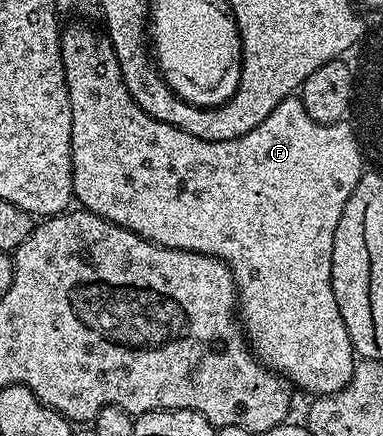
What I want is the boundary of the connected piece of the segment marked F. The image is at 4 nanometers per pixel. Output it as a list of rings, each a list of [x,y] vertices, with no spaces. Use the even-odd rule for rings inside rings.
[[[72,25],[69,29],[67,26],[60,35],[62,67],[72,112],[72,196],[78,202],[79,208],[89,209],[94,215],[105,217],[115,225],[126,227],[142,239],[153,241],[155,245],[171,249],[189,249],[225,261],[230,267],[232,278],[236,280],[238,316],[256,358],[275,373],[279,373],[281,377],[288,378],[297,390],[305,389],[306,392],[312,393],[311,395],[342,391],[342,387],[346,387],[346,383],[350,383],[354,375],[358,358],[352,349],[346,323],[342,323],[342,311],[338,311],[338,303],[334,303],[332,256],[334,231],[338,231],[340,205],[346,203],[346,199],[350,199],[354,187],[358,187],[358,179],[361,175],[358,161],[353,157],[352,133],[348,133],[344,125],[336,125],[336,129],[320,129],[320,125],[315,125],[314,119],[306,115],[306,107],[296,95],[282,99],[282,103],[278,103],[278,107],[274,107],[274,111],[270,111],[270,115],[266,115],[266,119],[262,119],[262,123],[258,123],[254,131],[246,131],[246,135],[238,139],[207,141],[183,133],[170,123],[146,115],[146,111],[138,107],[134,95],[130,95],[122,79],[122,67],[118,63],[110,39],[99,28],[96,29],[87,29],[84,25]]]

